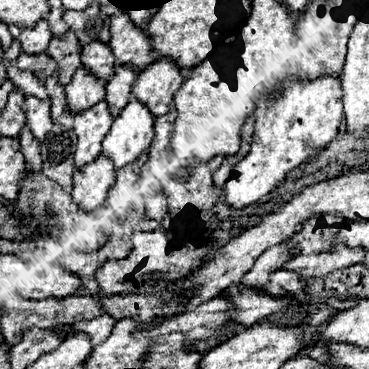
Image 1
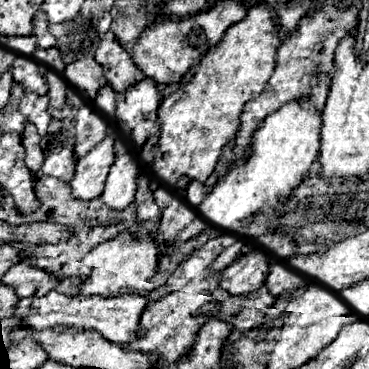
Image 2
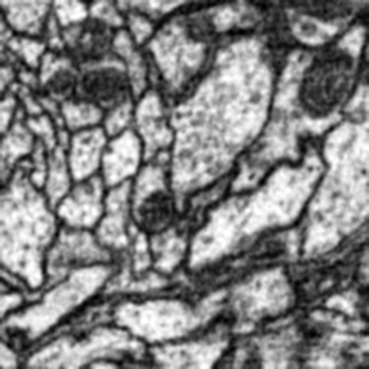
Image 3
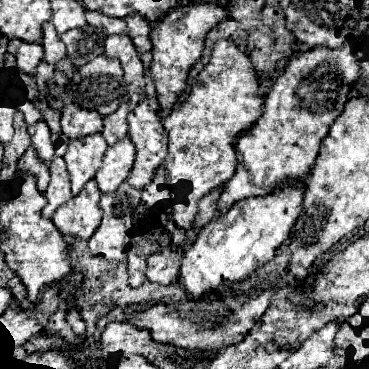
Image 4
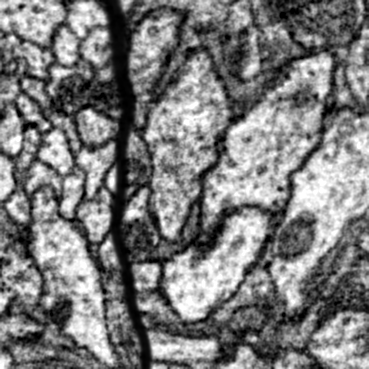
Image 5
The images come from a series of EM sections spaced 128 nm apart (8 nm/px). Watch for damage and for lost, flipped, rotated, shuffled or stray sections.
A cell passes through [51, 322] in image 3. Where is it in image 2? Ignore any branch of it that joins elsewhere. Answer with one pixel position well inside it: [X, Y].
[129, 262]

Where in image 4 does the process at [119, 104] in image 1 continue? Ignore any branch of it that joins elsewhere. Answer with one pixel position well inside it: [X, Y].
[116, 126]

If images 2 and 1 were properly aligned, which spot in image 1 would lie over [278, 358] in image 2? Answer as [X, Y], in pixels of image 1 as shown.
[270, 362]

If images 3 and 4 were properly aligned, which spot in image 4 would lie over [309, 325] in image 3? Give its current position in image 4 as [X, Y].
[309, 325]

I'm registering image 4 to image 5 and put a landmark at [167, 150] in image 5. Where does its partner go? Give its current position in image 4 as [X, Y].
[182, 149]

